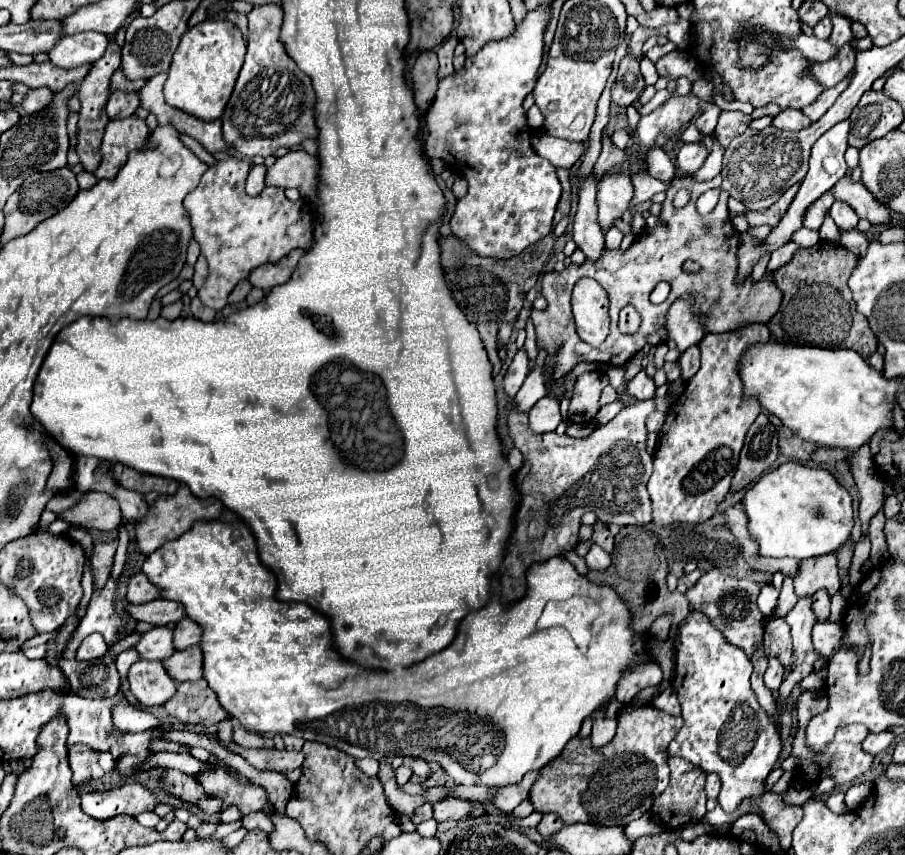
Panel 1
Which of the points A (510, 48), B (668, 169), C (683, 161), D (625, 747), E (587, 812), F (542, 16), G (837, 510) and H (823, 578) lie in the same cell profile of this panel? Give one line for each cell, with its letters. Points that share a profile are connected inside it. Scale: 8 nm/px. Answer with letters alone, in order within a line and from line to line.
A F
B
C
D E
G
H

